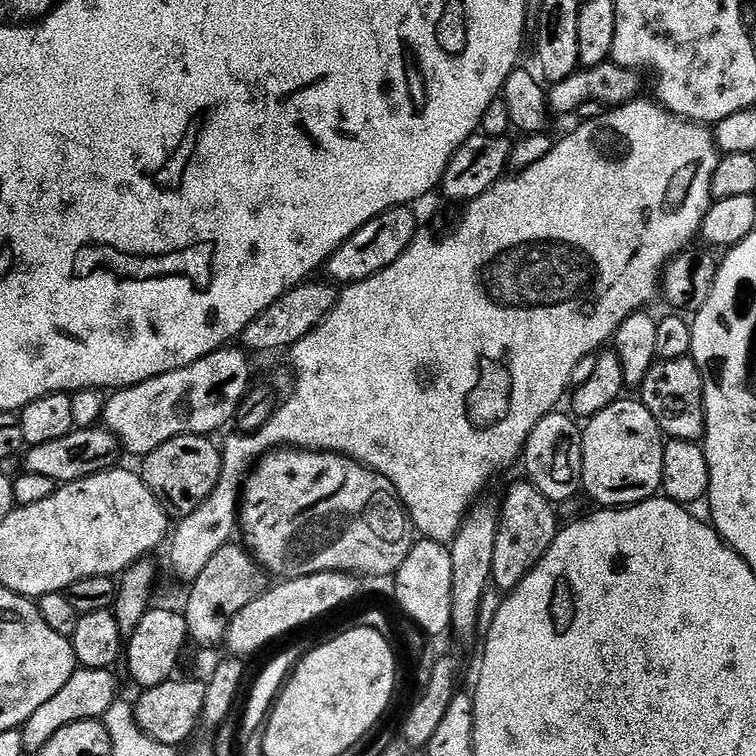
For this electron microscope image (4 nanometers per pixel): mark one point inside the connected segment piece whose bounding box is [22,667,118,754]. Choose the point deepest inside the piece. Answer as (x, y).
(91, 691)

